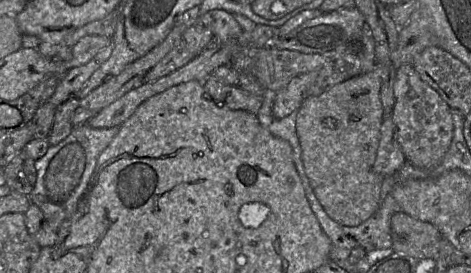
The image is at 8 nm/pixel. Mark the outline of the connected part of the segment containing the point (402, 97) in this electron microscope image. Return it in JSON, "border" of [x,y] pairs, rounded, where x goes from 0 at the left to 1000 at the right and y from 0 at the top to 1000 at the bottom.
{"border":[[[854,234],[843,253],[837,352],[830,421],[862,586],[892,619],[926,604],[951,553],[962,505],[964,451],[955,388],[921,322],[894,289],[873,234]]]}

